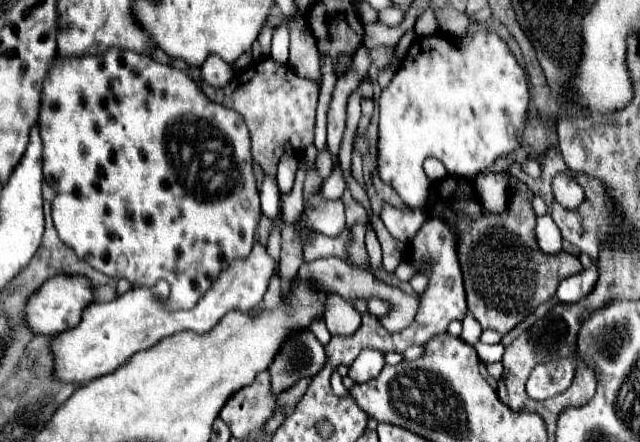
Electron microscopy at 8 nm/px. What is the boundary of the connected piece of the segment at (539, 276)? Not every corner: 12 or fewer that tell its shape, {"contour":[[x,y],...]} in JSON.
{"contour":[[465,178],[433,182],[427,210],[459,234],[469,312],[507,334],[577,256],[535,258],[533,194],[511,180],[487,216]]}

